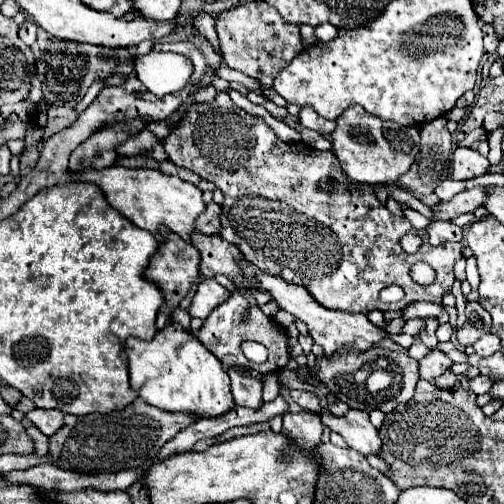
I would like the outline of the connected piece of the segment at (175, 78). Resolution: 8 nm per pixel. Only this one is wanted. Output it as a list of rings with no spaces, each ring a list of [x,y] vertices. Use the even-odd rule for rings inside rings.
[[[149,52],[135,60],[135,74],[155,96],[181,90],[191,76],[191,62],[173,52]]]

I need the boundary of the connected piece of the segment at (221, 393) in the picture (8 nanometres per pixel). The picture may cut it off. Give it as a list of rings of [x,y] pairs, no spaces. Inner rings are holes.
[[[169,322],[151,340],[127,338],[129,374],[133,390],[149,404],[169,412],[193,412],[203,418],[229,412],[235,402],[231,396],[229,376],[221,362],[177,322]],[[139,382],[143,382],[139,390]]]

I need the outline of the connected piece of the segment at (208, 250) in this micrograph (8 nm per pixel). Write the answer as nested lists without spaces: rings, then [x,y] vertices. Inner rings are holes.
[[[195,232],[191,236],[191,244],[195,244],[195,248],[199,250],[201,254],[201,262],[199,262],[199,272],[205,276],[205,278],[211,278],[215,274],[223,274],[227,278],[231,278],[235,284],[241,284],[245,288],[259,288],[257,284],[249,282],[237,260],[243,256],[239,252],[237,246],[231,246],[229,242],[225,242],[219,234],[213,234],[213,236],[205,236],[201,232]]]

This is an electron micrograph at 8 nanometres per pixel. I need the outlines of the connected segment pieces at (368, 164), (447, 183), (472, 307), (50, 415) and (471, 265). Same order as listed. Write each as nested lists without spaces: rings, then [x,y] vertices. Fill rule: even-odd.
[[[349,106],[337,122],[337,128],[331,132],[333,152],[345,170],[345,174],[355,182],[367,182],[367,184],[385,184],[389,180],[397,180],[403,176],[411,164],[415,162],[415,154],[419,152],[419,132],[415,126],[399,126],[397,122],[387,122],[381,118],[375,118],[373,114],[367,114],[361,106]]]
[[[443,180],[437,188],[435,188],[435,194],[441,198],[441,200],[451,200],[455,194],[459,194],[463,190],[463,182],[455,182],[455,180]]]
[[[469,302],[465,314],[467,314],[465,324],[461,328],[457,328],[457,332],[455,332],[457,344],[463,348],[471,346],[475,340],[479,340],[491,328],[491,316],[479,302]]]
[[[35,408],[25,414],[29,422],[33,422],[45,436],[55,434],[63,426],[63,414],[59,410],[45,410],[45,408]]]
[[[474,256],[466,259],[466,280],[472,289],[477,289],[480,283],[480,276],[477,269],[477,261]]]

